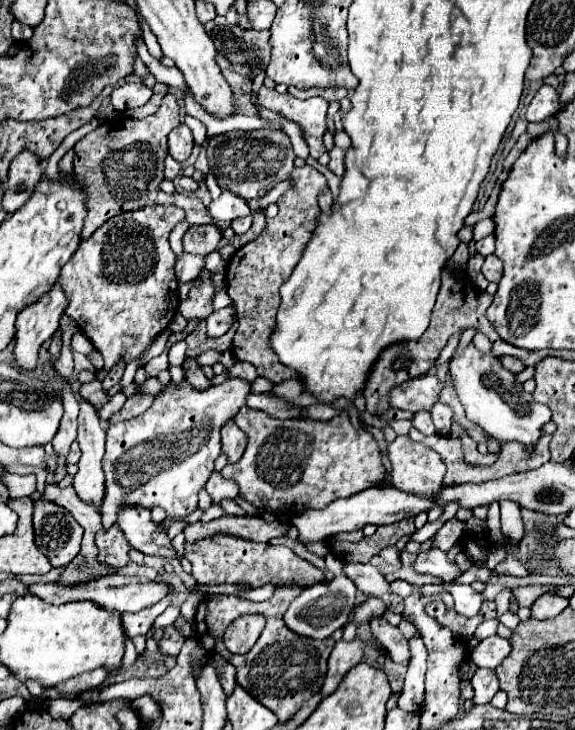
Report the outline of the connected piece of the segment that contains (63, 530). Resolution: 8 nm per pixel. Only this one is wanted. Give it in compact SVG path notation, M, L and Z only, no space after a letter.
M43 498L37 500L33 530L37 548L49 558L53 568L67 566L79 554L83 528L65 508L45 502Z

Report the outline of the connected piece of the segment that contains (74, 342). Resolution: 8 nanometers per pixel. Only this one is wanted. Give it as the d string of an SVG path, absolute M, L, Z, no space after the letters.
M75 332L71 338L71 348L75 352L83 352L83 354L91 354L95 350L95 346L91 344L91 340L83 334L83 332Z

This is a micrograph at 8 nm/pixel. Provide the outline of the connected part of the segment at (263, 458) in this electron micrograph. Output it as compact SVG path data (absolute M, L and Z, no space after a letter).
M243 406L235 424L247 434L247 450L237 464L229 464L223 468L221 476L235 480L241 488L241 496L251 502L257 510L271 508L283 512L301 512L301 508L325 508L331 500L353 496L365 488L385 482L385 468L381 462L381 452L377 448L375 438L363 430L355 428L349 420L333 418L331 422L313 422L313 420L279 420L271 418L265 412L251 410Z

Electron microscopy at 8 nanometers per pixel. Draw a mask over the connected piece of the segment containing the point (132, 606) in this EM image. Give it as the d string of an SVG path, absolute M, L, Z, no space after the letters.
M111 574L111 576L101 576L83 584L59 584L59 582L33 582L27 584L27 590L35 596L39 596L41 600L49 602L49 604L65 604L65 602L81 602L81 600L91 600L95 604L99 604L101 608L109 610L109 612L119 612L119 614L127 614L127 612L139 612L147 606L153 606L155 602L159 602L163 596L167 596L169 588L161 582L149 582L147 578L127 578L121 574Z

